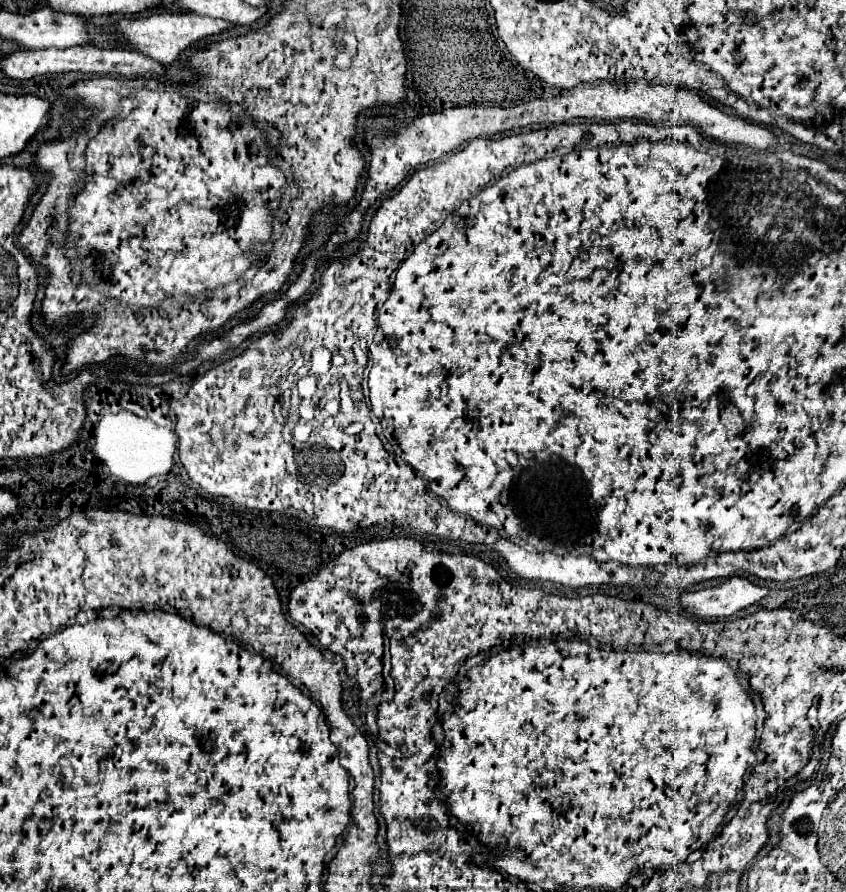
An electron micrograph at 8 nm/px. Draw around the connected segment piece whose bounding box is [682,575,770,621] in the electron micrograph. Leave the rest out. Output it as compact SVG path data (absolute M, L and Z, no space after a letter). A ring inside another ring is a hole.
M730 577L724 583L682 595L682 605L690 615L700 619L732 617L736 611L750 607L770 593L768 587L760 587L746 577Z

